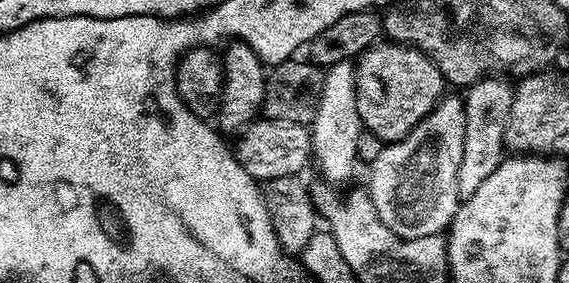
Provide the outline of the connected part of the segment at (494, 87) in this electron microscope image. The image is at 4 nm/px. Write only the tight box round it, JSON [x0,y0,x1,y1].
[458,74,514,198]

